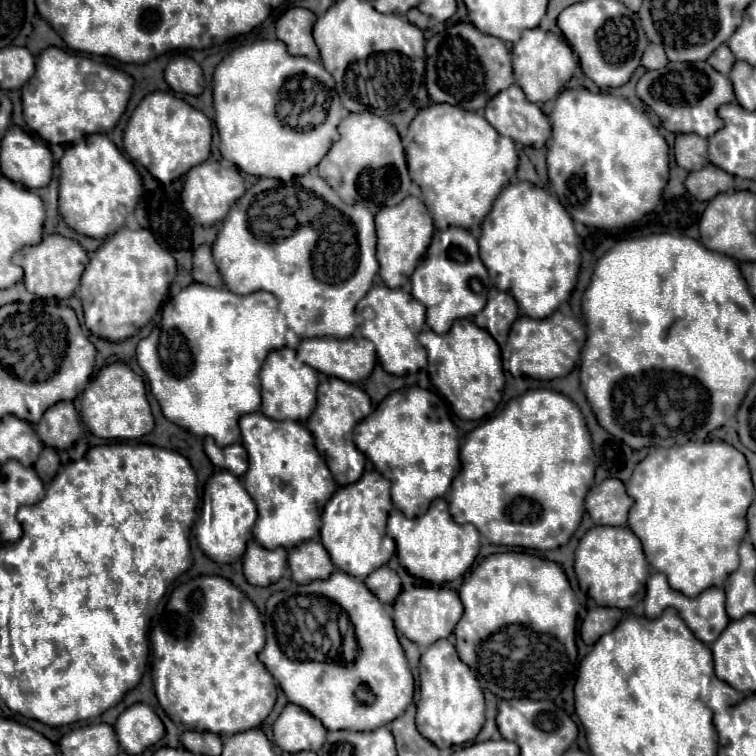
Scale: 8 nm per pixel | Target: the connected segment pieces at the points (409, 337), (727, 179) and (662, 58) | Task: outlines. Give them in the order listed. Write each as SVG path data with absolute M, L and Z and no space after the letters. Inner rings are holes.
M374 285L356 305L356 315L360 317L360 333L374 343L384 371L392 375L410 375L426 367L426 351L418 343L418 333L426 321L426 309L410 293Z
M706 165L700 171L692 171L684 181L688 193L696 197L698 201L710 201L716 197L716 193L732 191L734 189L734 177L726 173L724 169L716 165Z
M648 45L644 55L642 55L642 65L646 69L662 69L668 63L668 57L664 53L664 49L660 49L660 45Z

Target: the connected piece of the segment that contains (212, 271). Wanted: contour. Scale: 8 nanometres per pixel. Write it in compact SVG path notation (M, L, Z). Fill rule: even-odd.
M200 245L194 251L194 269L192 269L192 277L198 283L204 285L212 285L212 287L222 287L222 279L220 273L212 261L212 249L208 245Z

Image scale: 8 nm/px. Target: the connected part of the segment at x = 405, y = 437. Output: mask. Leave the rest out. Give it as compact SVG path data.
M406 387L400 391L390 393L378 409L354 429L354 443L364 455L374 463L374 467L390 479L392 483L392 503L400 509L406 517L420 517L428 511L430 503L442 497L448 489L452 479L460 471L460 457L458 457L458 431L450 421L448 413L438 405L438 397L420 387Z

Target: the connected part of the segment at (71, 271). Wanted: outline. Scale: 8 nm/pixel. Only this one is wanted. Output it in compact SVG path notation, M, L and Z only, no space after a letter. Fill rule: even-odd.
M54 233L54 235L46 235L36 245L28 245L20 249L14 255L14 261L24 269L24 285L30 293L44 299L48 297L68 299L74 295L76 287L80 285L80 275L88 263L88 255L78 241Z

